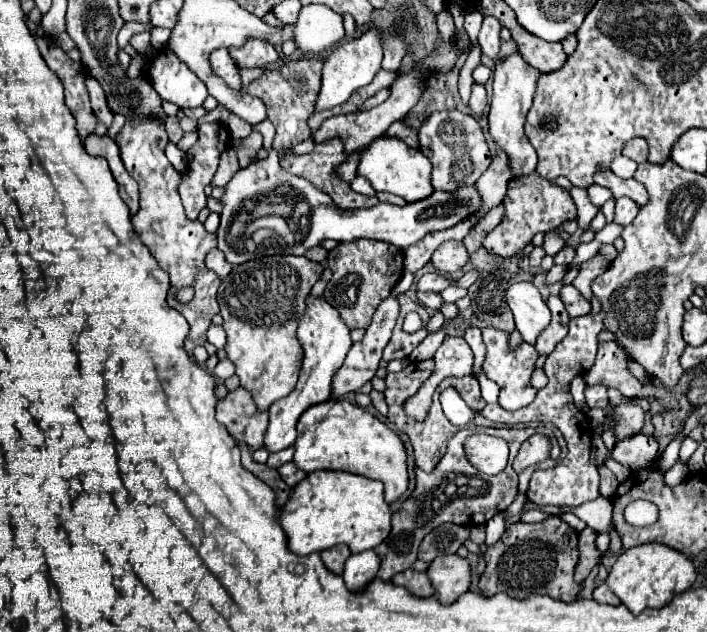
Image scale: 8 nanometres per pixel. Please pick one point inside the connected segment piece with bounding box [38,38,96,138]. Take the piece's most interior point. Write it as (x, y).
(72, 74)

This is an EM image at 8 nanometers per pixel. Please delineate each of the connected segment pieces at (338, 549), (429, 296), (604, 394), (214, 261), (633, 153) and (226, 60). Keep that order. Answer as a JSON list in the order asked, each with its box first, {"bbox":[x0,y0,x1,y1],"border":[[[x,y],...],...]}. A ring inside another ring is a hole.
[{"bbox":[320,544,352,572],"border":[[[340,544],[340,546],[334,546],[334,548],[324,550],[324,552],[320,554],[320,558],[322,558],[324,566],[326,566],[330,572],[342,572],[342,570],[344,570],[344,562],[348,560],[350,554],[352,554],[350,548],[346,548],[344,544]]]},{"bbox":[418,292,442,310],"border":[[[418,292],[418,302],[430,310],[438,310],[442,306],[442,298],[434,292]]]},{"bbox":[584,384,608,410],"border":[[[602,384],[586,386],[584,394],[586,394],[586,404],[590,408],[604,408],[606,410],[606,406],[608,406],[608,388],[606,386],[602,386]]]},{"bbox":[206,248,232,278],"border":[[[216,248],[206,256],[206,266],[210,268],[210,270],[214,270],[220,278],[226,278],[228,274],[230,274],[230,270],[232,270],[232,266],[230,266],[230,262],[222,256],[222,252],[218,252]]]},{"bbox":[622,137,648,162],"border":[[[636,137],[634,140],[630,140],[630,142],[624,144],[622,154],[628,156],[628,158],[632,158],[634,162],[644,162],[648,158],[648,144],[641,137]]]},{"bbox":[210,50,240,90],"border":[[[214,50],[210,54],[210,68],[212,72],[216,72],[216,76],[220,76],[232,90],[240,90],[240,72],[234,64],[234,60],[230,58],[228,50]]]}]

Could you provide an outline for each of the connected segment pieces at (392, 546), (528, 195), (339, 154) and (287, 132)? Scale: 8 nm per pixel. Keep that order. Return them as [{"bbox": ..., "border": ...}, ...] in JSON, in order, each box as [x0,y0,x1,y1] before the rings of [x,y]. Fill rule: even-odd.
[{"bbox":[374,428,536,582],"border":[[[464,428],[460,430],[450,442],[448,442],[448,450],[444,454],[444,458],[440,460],[440,464],[436,466],[434,472],[422,472],[420,468],[416,470],[416,490],[412,492],[412,496],[402,504],[402,508],[398,512],[394,512],[392,516],[392,530],[390,536],[374,548],[374,552],[380,556],[380,570],[378,570],[378,578],[388,582],[394,574],[410,568],[416,560],[418,554],[418,546],[424,540],[424,536],[438,528],[444,522],[454,522],[454,524],[466,524],[466,526],[478,526],[478,524],[486,524],[494,514],[506,510],[518,496],[518,476],[512,470],[512,462],[522,446],[522,442],[536,434],[536,428]],[[474,434],[488,434],[488,436],[500,436],[504,440],[508,440],[510,446],[510,460],[508,466],[496,474],[496,476],[488,476],[480,470],[476,470],[472,466],[472,462],[466,458],[466,450],[464,450],[464,442],[468,436]]]},{"bbox":[482,172,576,258],"border":[[[532,172],[530,176],[512,178],[508,184],[508,194],[502,204],[504,204],[506,214],[504,214],[502,222],[484,238],[482,246],[488,252],[494,252],[504,258],[518,254],[526,244],[530,244],[534,234],[552,230],[552,228],[560,226],[564,220],[576,218],[576,204],[572,200],[570,192],[564,190],[562,186],[558,186],[556,182],[540,178],[536,172]]]},{"bbox":[280,138,378,210],"border":[[[334,138],[334,140],[328,140],[328,142],[324,142],[324,144],[316,144],[316,148],[314,148],[310,154],[304,154],[304,156],[288,156],[288,158],[280,160],[280,164],[282,164],[282,168],[286,168],[290,174],[296,174],[296,176],[302,176],[302,178],[306,178],[306,180],[312,180],[312,184],[314,184],[318,190],[326,192],[326,194],[334,200],[334,204],[336,204],[338,208],[350,208],[350,210],[354,210],[354,208],[370,208],[370,206],[376,206],[376,204],[378,204],[378,198],[368,198],[368,196],[360,196],[360,194],[352,192],[350,186],[348,186],[348,182],[342,182],[342,180],[334,174],[334,168],[336,168],[338,164],[342,164],[344,160],[346,160],[346,156],[344,156],[344,152],[342,152],[342,142]]]},{"bbox":[248,60,322,150],"border":[[[296,60],[280,66],[278,70],[268,70],[248,86],[248,94],[260,98],[266,104],[268,118],[276,126],[276,138],[272,142],[274,150],[292,148],[310,138],[306,120],[314,110],[314,102],[320,90],[320,72],[322,60]]]}]

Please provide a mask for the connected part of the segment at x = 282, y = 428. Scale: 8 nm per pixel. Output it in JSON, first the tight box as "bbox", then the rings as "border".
{"bbox":[264,296,352,452],"border":[[[308,296],[308,300],[306,300],[306,312],[298,322],[298,340],[304,350],[304,360],[302,360],[302,370],[300,370],[300,378],[296,382],[296,388],[286,398],[274,402],[268,410],[270,412],[270,426],[266,430],[264,444],[270,452],[278,452],[286,446],[292,446],[296,440],[296,422],[298,422],[300,414],[306,408],[310,408],[318,402],[326,402],[330,398],[334,374],[342,366],[342,360],[346,358],[346,352],[352,346],[350,330],[340,320],[338,312],[324,298],[314,298],[314,296]]]}

